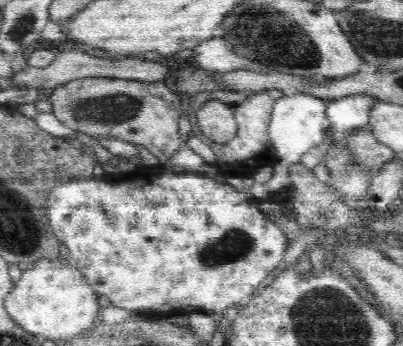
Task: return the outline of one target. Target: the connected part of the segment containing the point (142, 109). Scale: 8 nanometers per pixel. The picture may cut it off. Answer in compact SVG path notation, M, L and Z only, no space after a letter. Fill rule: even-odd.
M105 77L76 79L48 91L52 113L65 127L85 133L93 139L120 139L143 145L163 164L169 161L184 143L179 134L180 99L165 82Z

